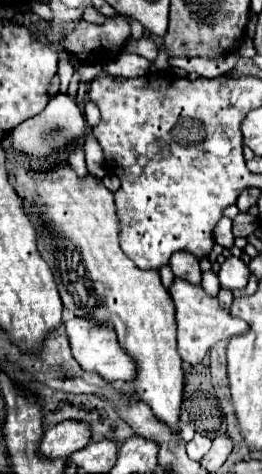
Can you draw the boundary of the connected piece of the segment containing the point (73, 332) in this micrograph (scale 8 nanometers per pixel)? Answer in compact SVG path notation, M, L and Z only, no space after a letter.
M75 317L65 323L67 335L71 341L73 357L85 371L99 373L107 381L133 381L137 377L137 365L133 357L127 355L127 351L119 345L117 333L111 323L93 323L83 317Z

